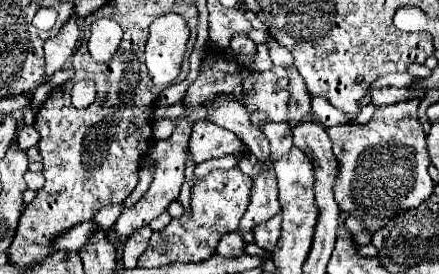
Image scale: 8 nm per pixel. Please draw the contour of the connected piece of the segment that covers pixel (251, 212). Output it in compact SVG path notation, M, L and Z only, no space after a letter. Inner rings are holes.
M258 174L254 178L254 186L252 186L252 200L248 204L248 210L244 214L244 218L240 220L240 230L252 230L252 226L256 226L254 220L262 220L266 222L268 218L276 216L280 212L280 204L278 204L278 188L276 188L276 178L274 174Z

